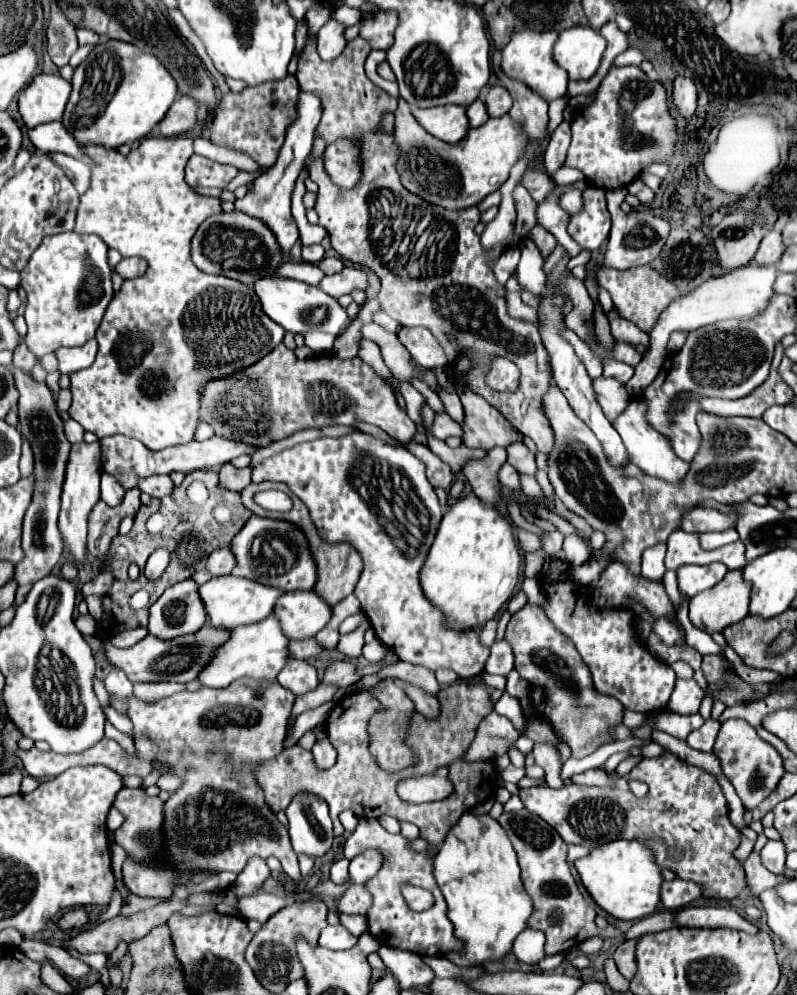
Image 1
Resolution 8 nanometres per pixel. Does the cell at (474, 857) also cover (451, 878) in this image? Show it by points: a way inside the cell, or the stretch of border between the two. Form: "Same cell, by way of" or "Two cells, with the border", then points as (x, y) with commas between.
Same cell, by way of (463, 871)

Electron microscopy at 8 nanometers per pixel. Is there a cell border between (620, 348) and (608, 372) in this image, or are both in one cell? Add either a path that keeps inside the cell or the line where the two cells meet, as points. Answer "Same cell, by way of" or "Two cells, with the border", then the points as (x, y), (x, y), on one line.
Two cells, with the border (610, 355), (612, 357), (615, 357), (618, 361), (624, 362), (625, 364), (628, 364), (629, 366), (632, 366), (634, 368)

